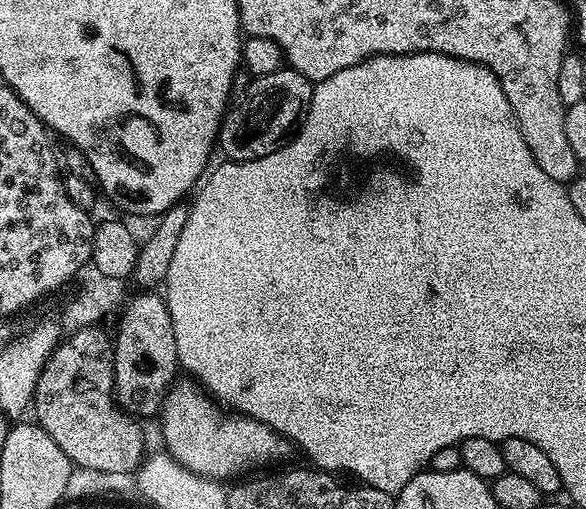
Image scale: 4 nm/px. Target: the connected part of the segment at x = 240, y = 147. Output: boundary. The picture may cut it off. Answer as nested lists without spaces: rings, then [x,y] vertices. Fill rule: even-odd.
[[[280,69],[260,79],[252,78],[245,95],[224,114],[223,122],[219,124],[217,147],[223,150],[222,158],[244,163],[269,157],[269,153],[284,147],[299,133],[311,108],[314,92],[312,80],[290,69]]]

